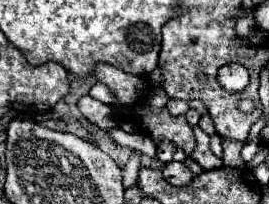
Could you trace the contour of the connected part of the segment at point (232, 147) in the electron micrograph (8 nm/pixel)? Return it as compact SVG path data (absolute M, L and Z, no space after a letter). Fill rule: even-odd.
M222 139L222 147L224 147L224 165L228 167L244 167L244 161L240 157L242 147L246 145L246 141L234 141L234 139Z

